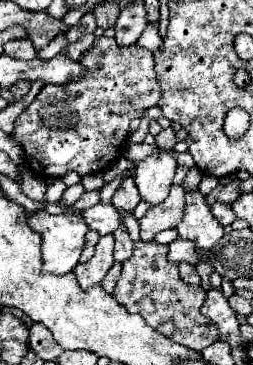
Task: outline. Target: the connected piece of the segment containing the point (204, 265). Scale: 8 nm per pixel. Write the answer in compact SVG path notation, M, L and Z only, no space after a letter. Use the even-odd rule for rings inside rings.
M201 261L201 263L197 263L195 267L197 267L199 275L201 275L201 287L203 287L205 291L209 291L209 289L211 289L211 285L209 285L209 275L215 271L213 265L209 265L207 261Z

